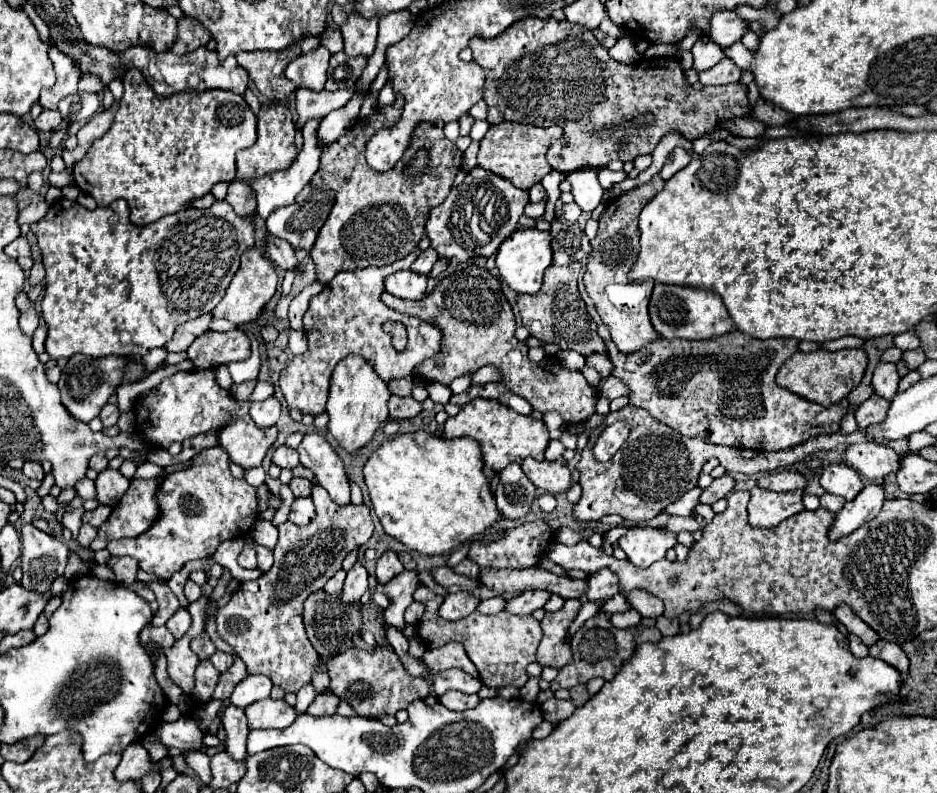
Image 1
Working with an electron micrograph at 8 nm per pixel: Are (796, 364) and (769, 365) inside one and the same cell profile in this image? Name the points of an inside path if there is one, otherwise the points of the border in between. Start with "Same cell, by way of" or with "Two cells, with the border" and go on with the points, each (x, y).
Two cells, with the border (800, 351), (791, 355), (781, 365), (776, 376), (776, 382), (779, 387), (788, 389), (791, 393), (807, 399), (807, 401), (812, 401)

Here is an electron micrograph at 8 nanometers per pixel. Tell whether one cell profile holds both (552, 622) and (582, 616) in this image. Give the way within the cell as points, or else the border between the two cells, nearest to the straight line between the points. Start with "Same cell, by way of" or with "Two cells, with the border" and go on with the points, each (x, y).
Two cells, with the border (569, 639), (567, 638), (569, 627), (573, 620), (577, 617), (577, 614), (579, 613), (582, 604)

